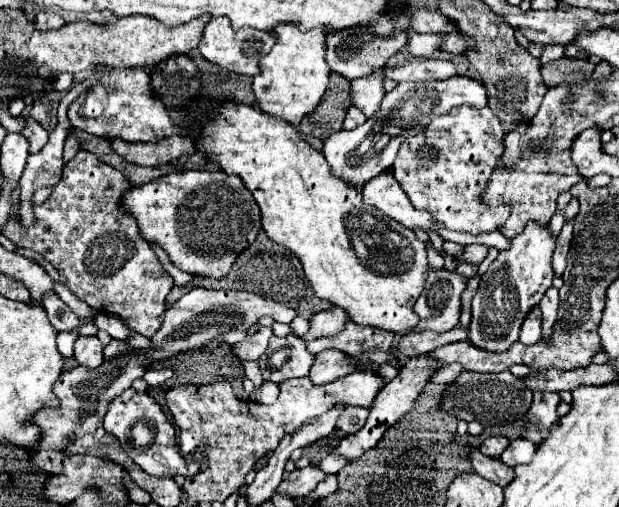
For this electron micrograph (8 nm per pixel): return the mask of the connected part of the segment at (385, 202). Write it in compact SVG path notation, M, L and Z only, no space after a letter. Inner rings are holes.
M385 171L385 173L377 175L377 179L371 179L369 183L365 183L365 187L363 187L363 191L361 191L361 193L363 193L363 201L365 201L367 205L377 207L381 213L385 213L387 217L391 217L391 219L399 221L399 223L401 223L401 225L405 225L407 229L415 229L415 227L421 227L423 231L431 229L431 231L439 233L439 235L441 235L445 241L453 241L453 243L461 243L461 245L483 243L483 245L487 245L487 247L497 247L499 251L503 251L503 249L507 249L507 247L509 247L509 245L505 245L505 243L509 243L509 239L507 239L505 235L501 235L499 231L495 231L495 233L483 233L483 235L473 237L473 235L469 235L469 233L461 233L461 231L449 231L449 229L441 227L439 223L435 223L435 221L431 219L431 215L429 215L427 211L417 211L417 209L413 207L413 203L411 203L411 201L409 201L409 197L405 195L405 191L401 191L401 185L397 183L397 179L393 179L391 171Z

